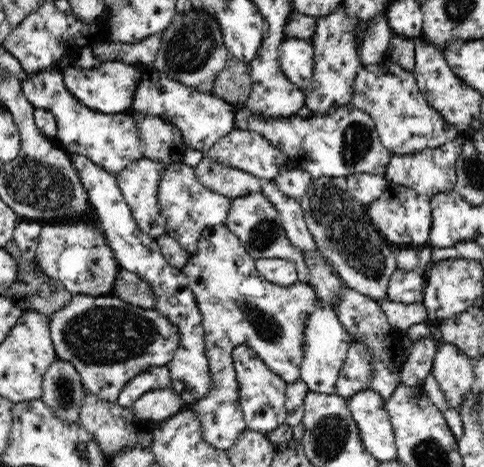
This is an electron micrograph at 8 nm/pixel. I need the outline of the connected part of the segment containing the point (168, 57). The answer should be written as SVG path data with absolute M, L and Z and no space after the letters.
M189 9L176 13L166 30L161 33L161 43L152 66L168 78L199 90L210 93L216 77L224 70L232 58L222 42L222 32L216 17L204 9Z

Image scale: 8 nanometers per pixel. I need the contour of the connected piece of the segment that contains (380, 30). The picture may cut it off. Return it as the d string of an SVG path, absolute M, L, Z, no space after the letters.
M383 16L372 20L368 33L359 46L359 57L363 65L378 64L386 59L386 50L390 46L390 38L395 36L388 21Z

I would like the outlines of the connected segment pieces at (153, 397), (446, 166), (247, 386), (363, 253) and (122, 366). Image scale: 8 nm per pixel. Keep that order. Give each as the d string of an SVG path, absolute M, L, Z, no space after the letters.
M170 388L145 392L130 407L131 411L145 422L166 420L186 408L188 404Z
M461 134L438 148L424 148L422 152L416 152L413 155L393 154L390 156L390 164L386 166L384 178L390 184L407 186L429 198L440 192L452 192L455 190L456 180L458 180L456 160L458 160L458 154L462 152L462 144L464 144L464 136Z
M236 346L232 359L237 375L237 392L240 393L238 401L247 428L266 433L286 423L286 381L275 374L249 346Z
M345 177L315 178L309 189L298 199L307 228L320 253L332 265L340 280L374 301L389 298L388 282L397 270L396 248L384 240L367 213L367 205L348 192Z
M120 269L112 295L74 295L63 310L49 316L56 358L72 362L84 387L106 402L118 400L122 388L152 366L168 365L179 347L179 330L154 310L156 297L138 274Z

